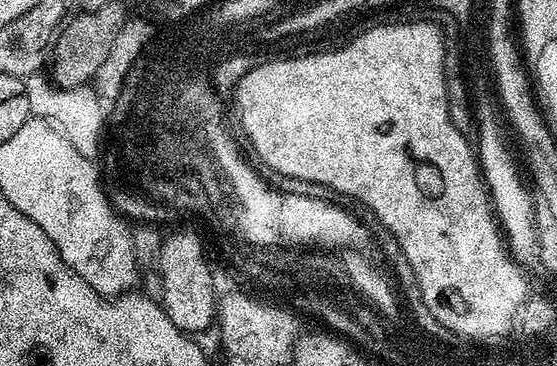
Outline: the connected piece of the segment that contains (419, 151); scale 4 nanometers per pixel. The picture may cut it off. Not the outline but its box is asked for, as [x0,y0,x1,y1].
[234,20,518,336]

